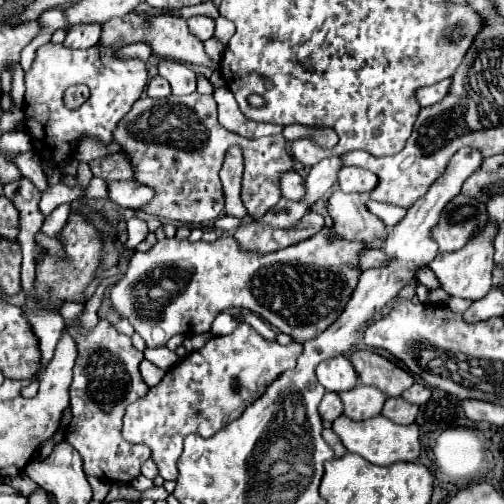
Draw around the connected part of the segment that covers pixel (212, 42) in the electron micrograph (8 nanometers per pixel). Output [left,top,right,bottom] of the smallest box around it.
[204,37,224,69]

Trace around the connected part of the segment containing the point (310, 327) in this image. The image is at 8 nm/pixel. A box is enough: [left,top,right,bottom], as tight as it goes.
[110,227,366,349]

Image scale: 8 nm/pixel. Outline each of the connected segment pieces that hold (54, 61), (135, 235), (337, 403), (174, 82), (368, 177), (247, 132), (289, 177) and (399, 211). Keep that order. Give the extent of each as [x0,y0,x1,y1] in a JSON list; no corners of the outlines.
[[24,43,148,167],[124,217,148,249],[318,393,342,421],[158,59,196,95],[338,167,376,193],[214,87,282,139],[280,171,304,199],[366,200,406,227]]

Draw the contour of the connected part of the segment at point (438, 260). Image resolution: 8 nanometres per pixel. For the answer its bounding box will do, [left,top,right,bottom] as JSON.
[428,219,500,299]

